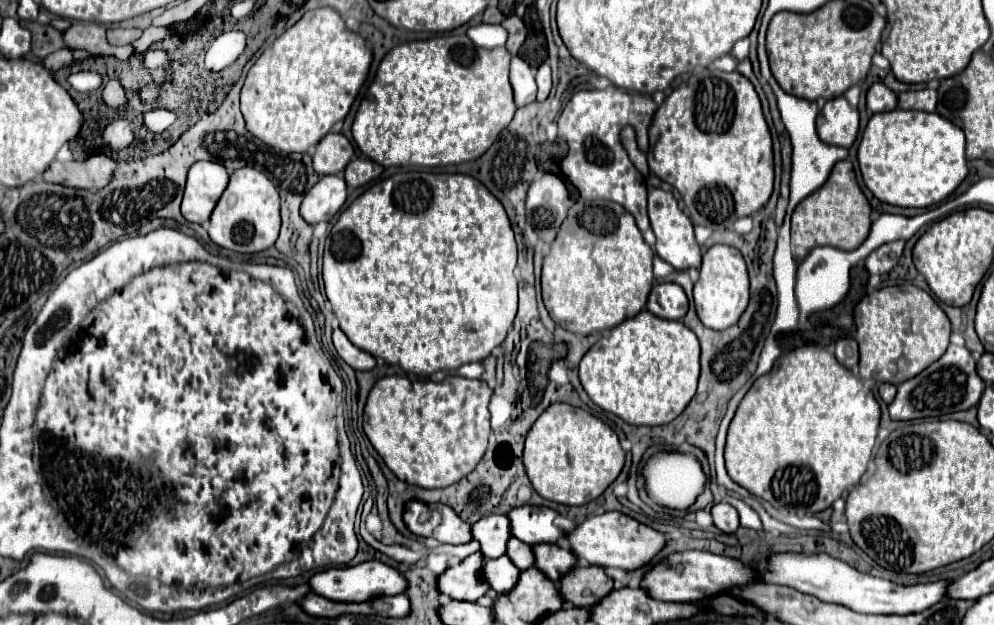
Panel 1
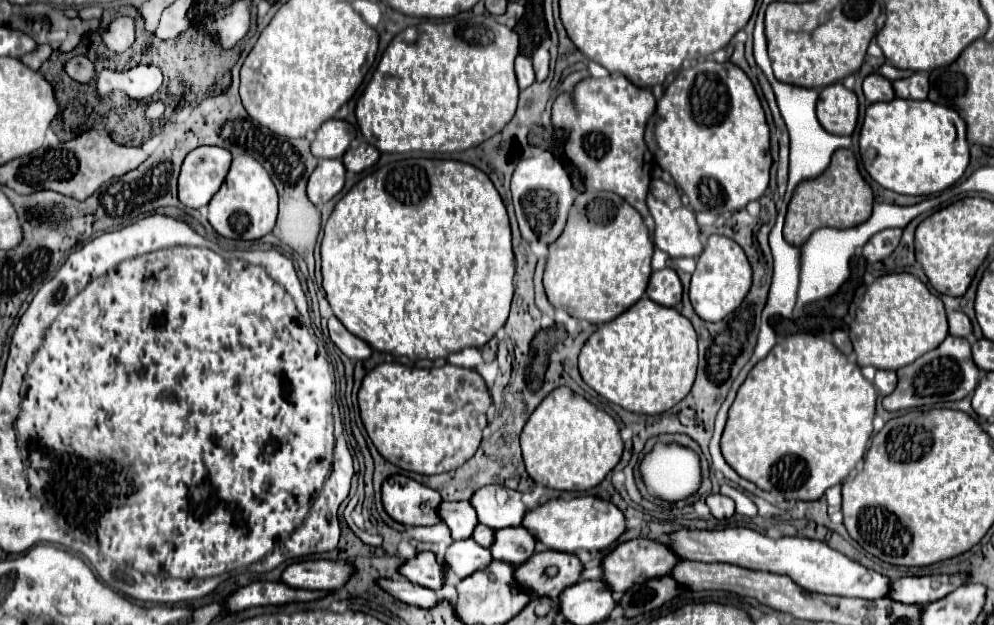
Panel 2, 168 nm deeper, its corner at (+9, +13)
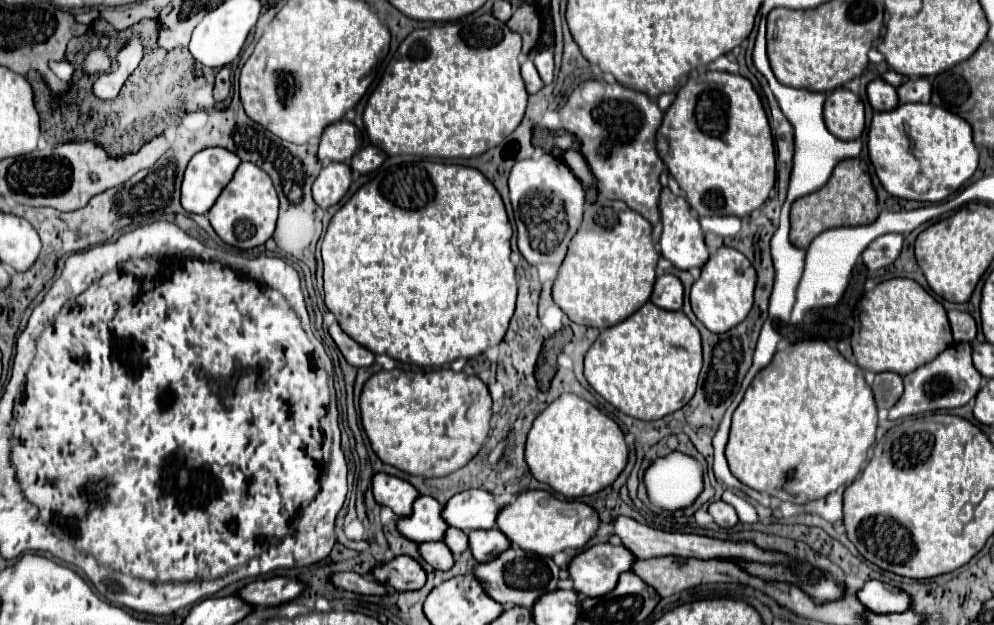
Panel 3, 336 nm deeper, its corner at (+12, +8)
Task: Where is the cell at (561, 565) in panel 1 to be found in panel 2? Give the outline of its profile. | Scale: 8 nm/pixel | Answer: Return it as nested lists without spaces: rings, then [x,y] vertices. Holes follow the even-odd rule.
[[[517,526],[495,532],[491,554],[495,560],[519,564],[519,562],[527,562],[527,558],[535,554],[535,548],[537,548],[537,538],[531,532],[527,532],[527,528]]]

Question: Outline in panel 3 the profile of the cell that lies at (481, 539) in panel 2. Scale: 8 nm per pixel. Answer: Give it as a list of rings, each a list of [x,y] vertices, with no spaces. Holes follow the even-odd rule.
[[[448,527],[448,533],[444,533],[444,539],[446,547],[454,553],[454,555],[460,555],[462,551],[468,549],[468,537],[464,531],[460,529],[454,529],[454,527]]]

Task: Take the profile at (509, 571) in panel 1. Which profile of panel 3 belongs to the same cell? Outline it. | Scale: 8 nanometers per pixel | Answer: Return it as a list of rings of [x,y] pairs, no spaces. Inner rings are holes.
[[[432,541],[432,543],[418,543],[418,553],[420,557],[430,563],[434,569],[450,569],[454,559],[452,559],[452,553],[448,551],[448,547],[440,541]]]

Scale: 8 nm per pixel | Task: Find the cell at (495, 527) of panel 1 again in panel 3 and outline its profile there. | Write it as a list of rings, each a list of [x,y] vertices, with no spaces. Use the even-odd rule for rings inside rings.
[[[420,495],[412,505],[412,515],[396,519],[396,529],[400,535],[416,543],[440,541],[448,529],[440,511],[442,505],[436,499]]]

